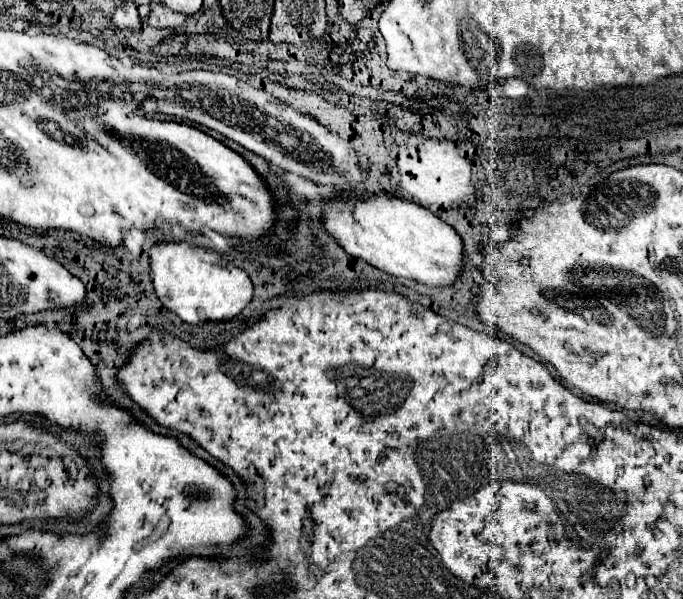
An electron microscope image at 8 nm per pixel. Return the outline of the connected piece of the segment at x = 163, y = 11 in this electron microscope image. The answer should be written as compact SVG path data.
M152 4L148 14L148 24L154 28L178 28L180 24L184 24L184 20L186 20L184 14L174 12L164 4Z

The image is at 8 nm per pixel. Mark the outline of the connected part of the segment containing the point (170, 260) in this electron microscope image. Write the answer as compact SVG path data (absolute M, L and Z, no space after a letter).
M156 242L150 252L152 284L160 302L184 322L196 326L208 320L230 320L250 304L254 288L248 274L232 262L222 264L222 254L188 242Z

